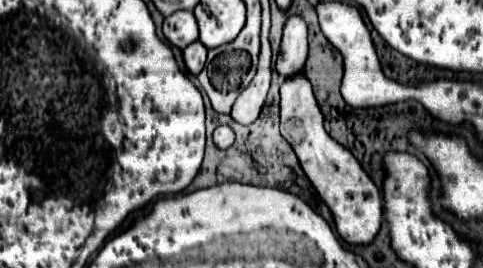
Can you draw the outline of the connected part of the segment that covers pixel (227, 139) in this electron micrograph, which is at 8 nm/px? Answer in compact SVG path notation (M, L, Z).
M218 127L214 131L214 137L212 139L214 139L214 145L218 149L228 149L234 143L234 131L230 127Z

